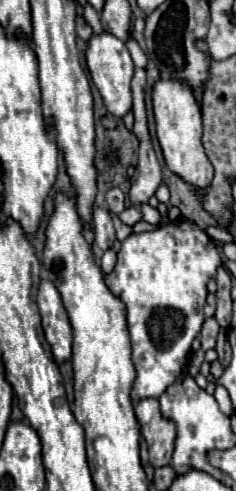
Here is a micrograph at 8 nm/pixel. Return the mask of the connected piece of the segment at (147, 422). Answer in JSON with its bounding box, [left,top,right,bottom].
[135,399,175,467]

